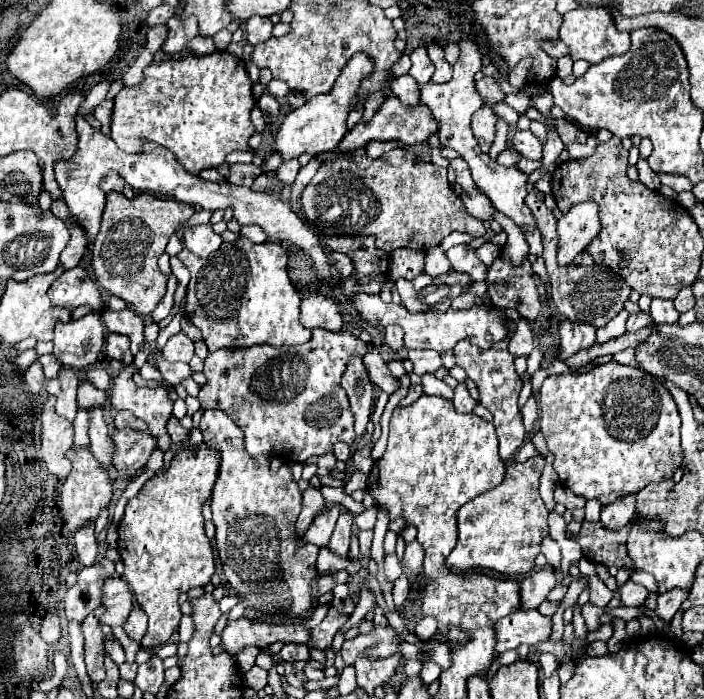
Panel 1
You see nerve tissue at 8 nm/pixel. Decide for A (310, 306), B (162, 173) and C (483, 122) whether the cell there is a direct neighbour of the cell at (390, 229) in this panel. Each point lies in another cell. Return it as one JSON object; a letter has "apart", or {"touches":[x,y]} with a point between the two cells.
{"A":"apart","B":{"touches":[308,224]},"C":"apart"}

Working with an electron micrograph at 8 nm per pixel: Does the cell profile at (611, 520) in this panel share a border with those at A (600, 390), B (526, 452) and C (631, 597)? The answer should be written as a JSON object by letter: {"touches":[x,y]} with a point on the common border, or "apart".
{"A":{"touches":[619,498]},"B":"apart","C":"apart"}

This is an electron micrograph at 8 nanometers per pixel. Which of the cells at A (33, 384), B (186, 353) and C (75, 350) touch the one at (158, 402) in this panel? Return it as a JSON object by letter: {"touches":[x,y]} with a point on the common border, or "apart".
{"A":"apart","B":"apart","C":"apart"}

